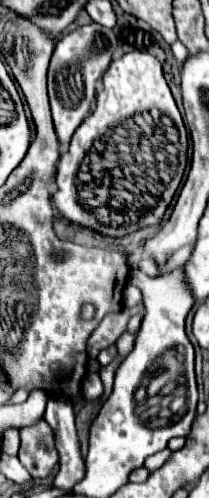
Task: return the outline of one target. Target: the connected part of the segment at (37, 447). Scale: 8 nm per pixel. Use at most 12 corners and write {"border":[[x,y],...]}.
{"border":[[45,421],[21,429],[19,459],[33,479],[59,455]]}

